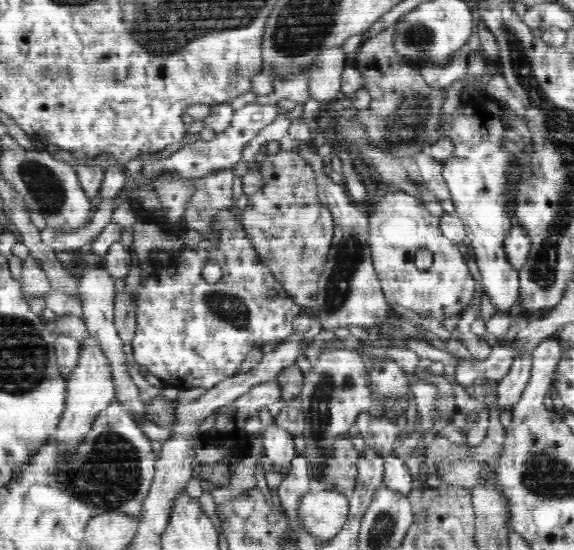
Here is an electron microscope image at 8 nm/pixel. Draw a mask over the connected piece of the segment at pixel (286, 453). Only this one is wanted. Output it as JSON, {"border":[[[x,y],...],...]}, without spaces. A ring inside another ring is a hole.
{"border":[[[275,422],[265,428],[262,436],[264,443],[263,454],[271,460],[274,470],[286,473],[293,463],[296,451],[294,449],[294,436],[287,430],[279,428]]]}

